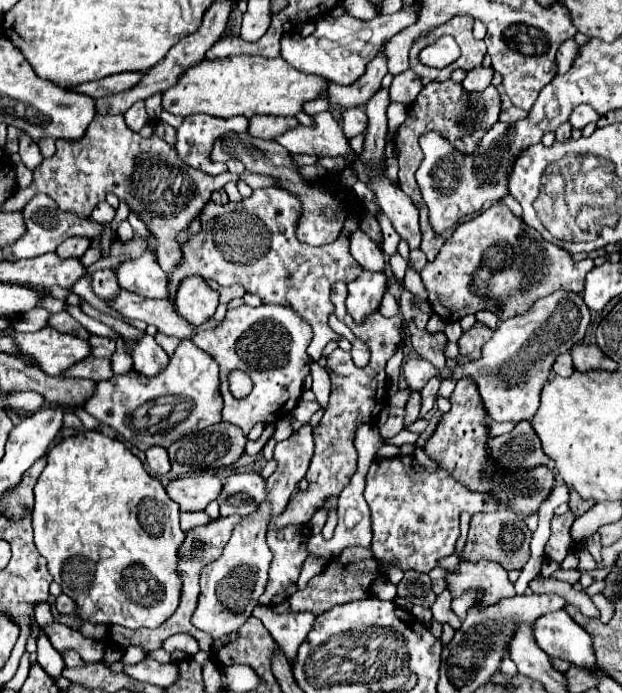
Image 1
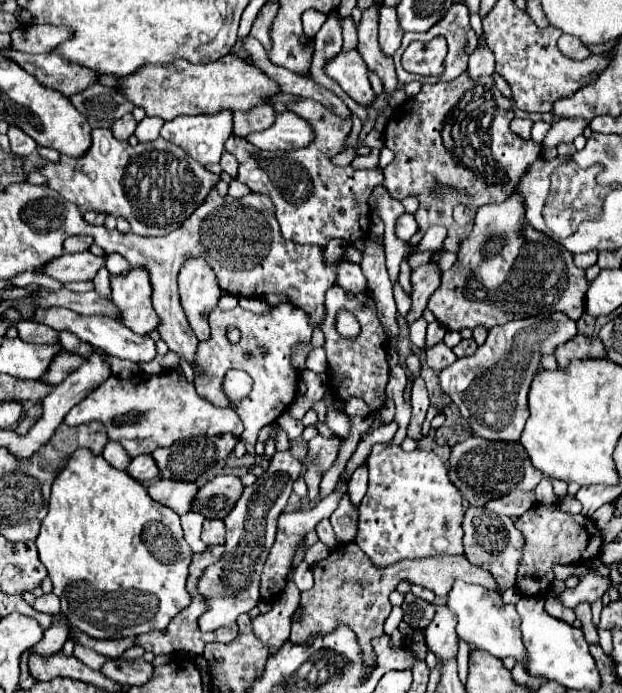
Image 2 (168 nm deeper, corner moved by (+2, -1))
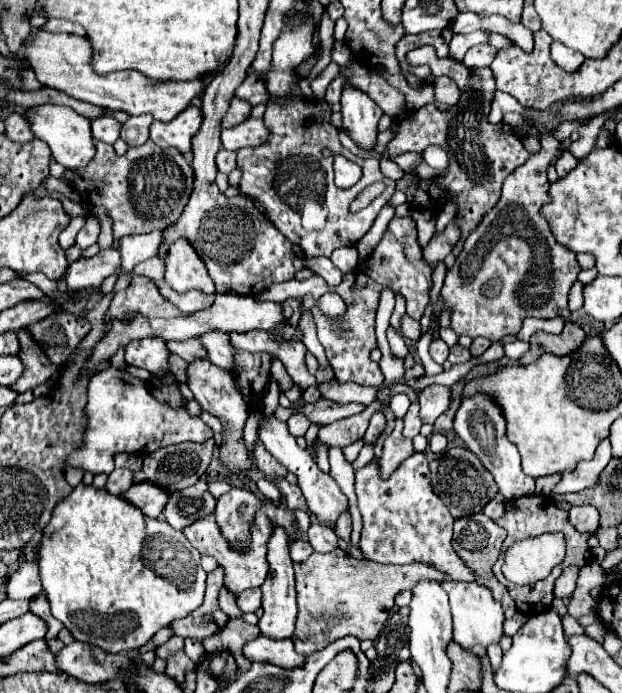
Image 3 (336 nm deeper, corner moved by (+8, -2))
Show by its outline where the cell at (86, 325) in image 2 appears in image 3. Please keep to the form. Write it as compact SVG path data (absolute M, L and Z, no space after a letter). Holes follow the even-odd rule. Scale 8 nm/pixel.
M146 337L126 347L126 363L144 367L150 373L164 373L168 369L168 353L164 339Z

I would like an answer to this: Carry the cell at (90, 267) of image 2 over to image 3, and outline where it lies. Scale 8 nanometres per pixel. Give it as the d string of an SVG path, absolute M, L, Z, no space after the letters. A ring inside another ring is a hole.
M116 247L102 249L94 257L88 257L88 259L80 257L78 261L70 263L64 273L64 281L66 281L68 289L72 289L72 291L100 287L102 279L112 275L118 265L120 265L118 249Z

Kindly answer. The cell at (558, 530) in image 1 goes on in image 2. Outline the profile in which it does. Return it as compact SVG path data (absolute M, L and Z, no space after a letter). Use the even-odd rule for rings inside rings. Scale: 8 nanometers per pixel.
M534 504L528 512L524 512L516 520L516 528L524 534L522 558L518 562L518 578L516 586L522 596L544 596L554 580L552 566L558 564L584 564L592 562L602 548L602 532L592 520L590 534L590 518L582 514L566 514L556 504Z

